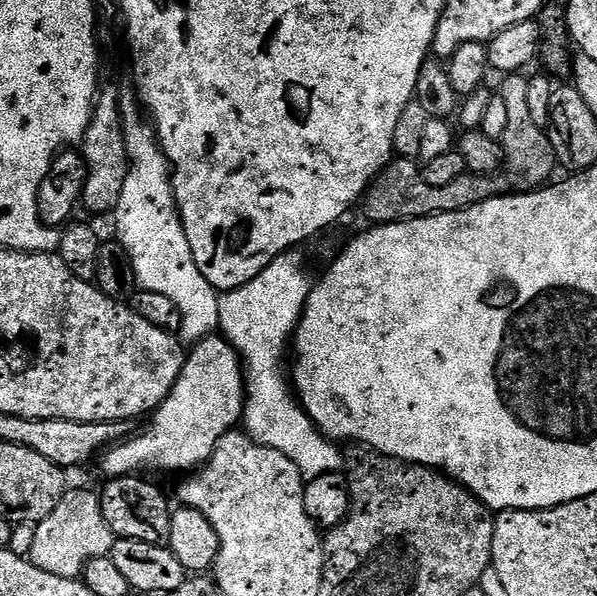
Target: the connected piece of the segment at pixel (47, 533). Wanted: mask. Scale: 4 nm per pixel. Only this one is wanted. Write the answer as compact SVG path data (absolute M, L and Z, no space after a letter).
M67 488L60 503L56 503L56 511L52 511L52 515L45 517L33 528L30 561L40 567L40 571L49 571L51 575L61 575L64 579L81 578L92 559L110 556L116 540L102 514L101 496L90 489Z

